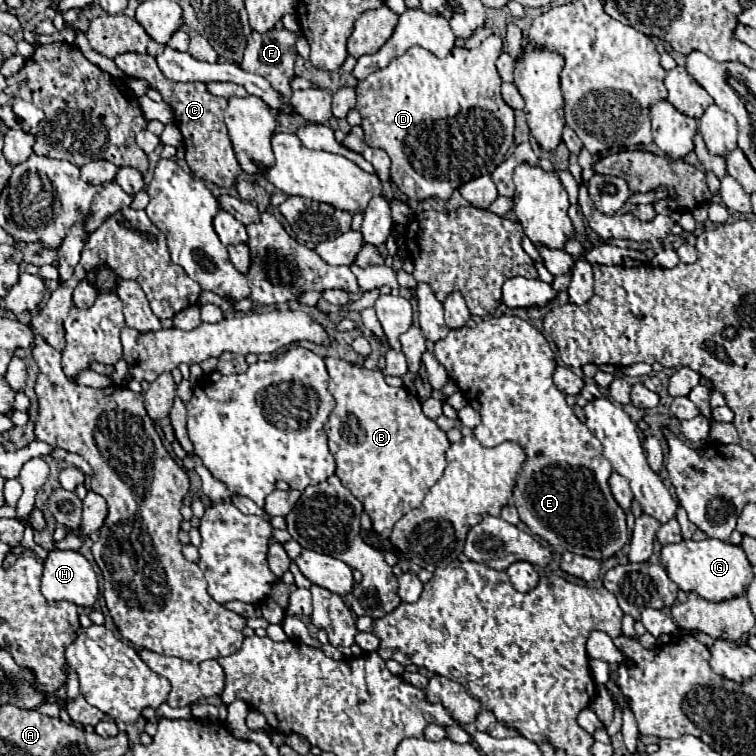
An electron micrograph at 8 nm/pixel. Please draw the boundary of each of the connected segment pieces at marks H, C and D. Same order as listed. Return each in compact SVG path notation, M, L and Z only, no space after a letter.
M52 549L44 561L42 595L48 601L70 601L92 607L98 597L98 579L90 561L78 551Z
M122 53L114 59L114 63L128 75L128 77L140 77L150 83L150 87L158 89L162 93L162 99L174 107L174 123L180 127L184 135L184 149L186 149L186 163L192 169L192 173L204 181L212 181L218 187L232 187L236 183L236 177L240 173L240 165L236 161L228 129L224 123L224 109L226 99L214 97L206 91L204 83L176 83L162 75L158 69L156 57L152 55L140 55L140 53Z
M498 35L486 37L480 47L454 47L444 59L434 57L422 47L410 47L402 57L396 57L388 67L358 81L358 113L362 117L364 141L370 147L380 147L392 161L390 179L408 199L440 197L448 199L462 183L490 175L502 161L514 141L514 109L500 95L502 79L496 71L496 59L502 53Z

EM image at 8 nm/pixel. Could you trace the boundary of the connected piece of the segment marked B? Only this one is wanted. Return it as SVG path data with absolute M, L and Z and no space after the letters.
M326 357L326 367L330 373L328 391L336 399L336 407L324 425L328 433L328 447L336 461L336 475L352 491L352 495L364 505L364 511L372 519L372 529L376 533L390 531L398 519L402 519L410 509L422 505L430 487L442 477L448 467L446 451L450 441L446 433L436 425L434 419L426 417L422 403L406 387L390 387L384 381L382 371L370 371L366 367Z

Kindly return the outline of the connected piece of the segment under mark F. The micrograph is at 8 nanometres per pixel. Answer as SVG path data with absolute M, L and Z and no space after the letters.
M282 25L266 31L252 33L244 51L242 69L248 73L262 75L270 85L290 101L290 81L294 77L294 43L300 33L292 33Z

